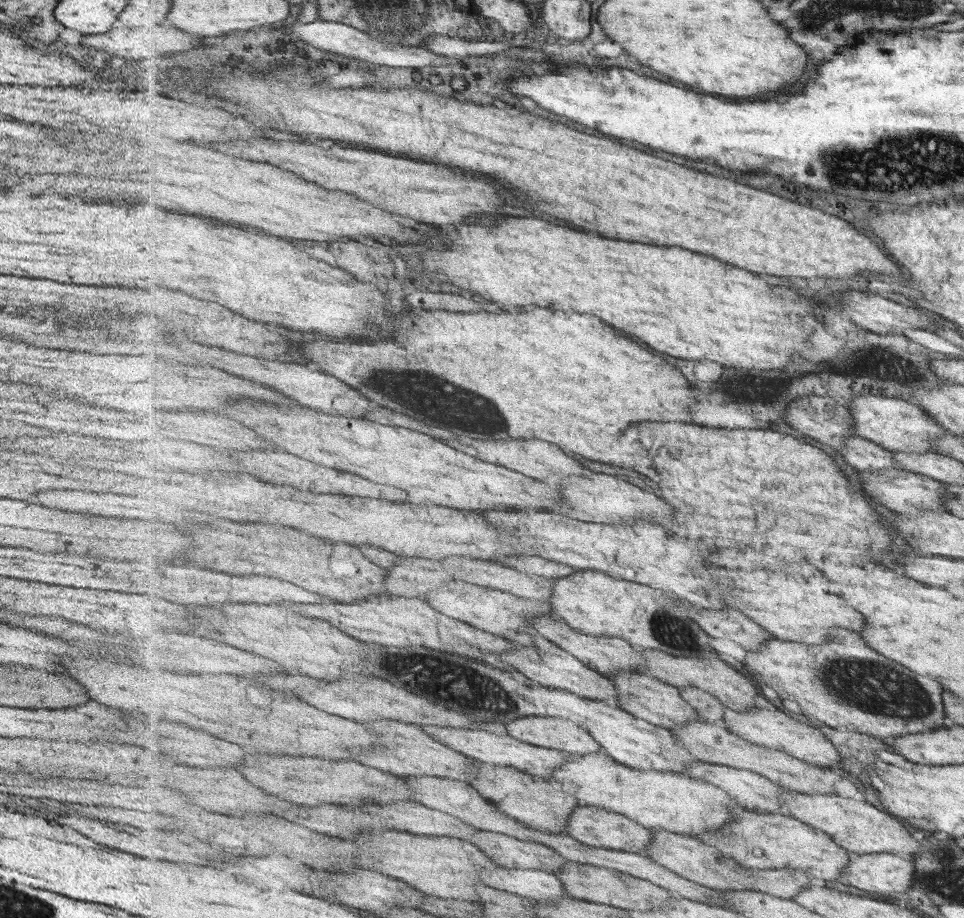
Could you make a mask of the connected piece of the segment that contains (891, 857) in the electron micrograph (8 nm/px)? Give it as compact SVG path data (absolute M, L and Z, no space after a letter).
M855 853L837 880L867 892L885 894L887 899L895 892L911 890L916 885L915 881L913 861L891 853Z

